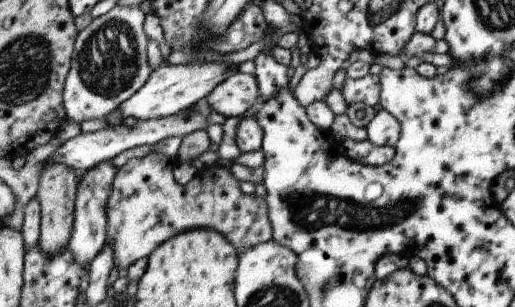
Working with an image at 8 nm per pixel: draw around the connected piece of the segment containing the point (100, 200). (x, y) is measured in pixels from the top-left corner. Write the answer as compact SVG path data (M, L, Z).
M106 161L86 172L80 181L80 190L77 192L73 239L69 244L69 251L73 261L84 268L91 268L107 247L107 204L118 170L112 165L112 161Z

